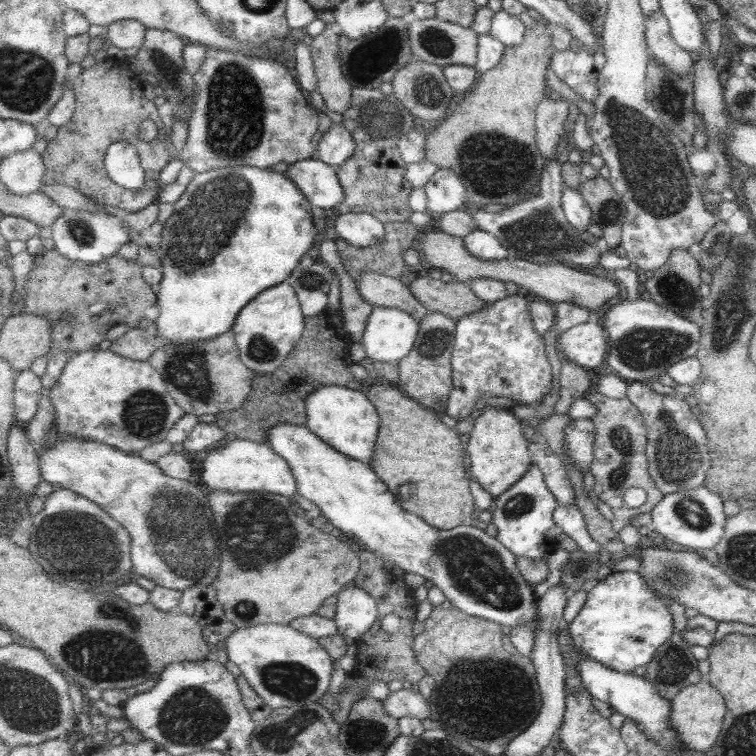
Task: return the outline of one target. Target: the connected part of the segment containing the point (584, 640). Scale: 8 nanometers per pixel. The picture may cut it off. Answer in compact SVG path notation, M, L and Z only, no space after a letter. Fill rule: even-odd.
M633 571L612 572L585 593L583 606L568 625L568 636L576 650L585 652L591 659L619 672L631 672L647 664L655 650L673 636L673 617L667 602L647 589L647 583Z

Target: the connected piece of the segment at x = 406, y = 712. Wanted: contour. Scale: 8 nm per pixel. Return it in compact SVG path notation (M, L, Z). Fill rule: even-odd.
M399 689L389 693L389 697L383 701L383 706L395 718L407 718L407 716L425 720L431 716L429 698L424 696L424 691L414 692L411 689Z

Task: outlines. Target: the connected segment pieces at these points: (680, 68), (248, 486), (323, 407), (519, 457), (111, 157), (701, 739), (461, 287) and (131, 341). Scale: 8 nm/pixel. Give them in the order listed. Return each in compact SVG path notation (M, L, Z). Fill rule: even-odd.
M659 9L646 16L644 42L648 55L675 73L687 73L694 63L694 55L679 48L671 39L667 20Z
M233 440L227 446L219 448L217 452L209 454L203 464L201 476L212 491L223 490L232 493L265 491L289 498L298 494L298 480L289 462L268 443L258 441Z
M328 385L319 388L306 401L307 425L316 436L322 438L333 449L351 456L353 460L371 465L375 458L375 448L378 444L382 419L378 409L373 405L366 391Z
M487 406L469 433L467 452L470 472L493 498L502 496L530 470L532 460L531 454L527 452L527 440L523 438L523 428L523 421L512 412L512 408Z
M114 142L106 152L108 176L117 184L130 189L145 186L145 172L137 148L130 142Z
M703 679L695 684L680 688L679 692L669 699L669 705L671 705L669 725L675 729L681 743L685 743L689 750L706 751L717 739L723 724L723 716L727 712L721 693Z
M425 269L406 281L409 282L413 295L427 308L456 320L487 306L487 301L481 300L471 290L470 283L457 280L443 282L431 278Z
M134 327L112 342L109 348L120 355L131 357L132 360L149 361L158 347L146 329Z

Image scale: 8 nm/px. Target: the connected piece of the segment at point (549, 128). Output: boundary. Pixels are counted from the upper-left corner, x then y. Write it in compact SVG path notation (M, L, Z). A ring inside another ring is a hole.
M554 95L539 100L535 107L534 127L537 129L537 147L546 160L553 157L557 139L563 133L563 121L569 112L568 100Z

